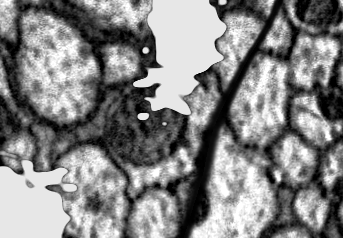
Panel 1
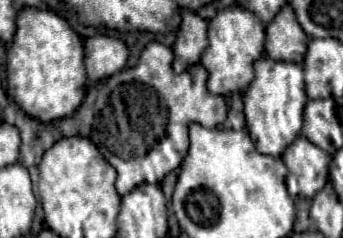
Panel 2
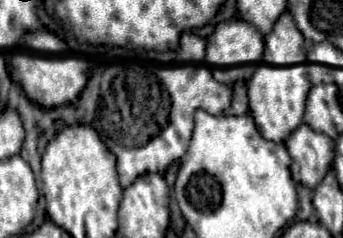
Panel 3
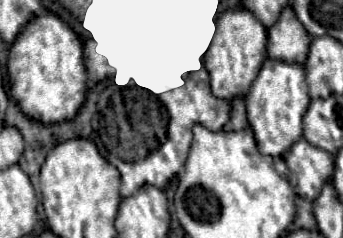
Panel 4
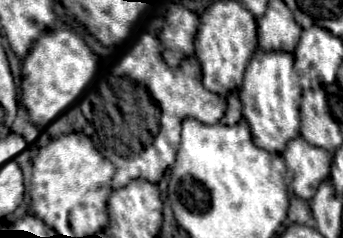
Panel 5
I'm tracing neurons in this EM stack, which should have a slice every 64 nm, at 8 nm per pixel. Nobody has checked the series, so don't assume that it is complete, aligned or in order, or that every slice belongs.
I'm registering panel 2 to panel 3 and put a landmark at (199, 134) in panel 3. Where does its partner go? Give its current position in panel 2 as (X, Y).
(197, 149)

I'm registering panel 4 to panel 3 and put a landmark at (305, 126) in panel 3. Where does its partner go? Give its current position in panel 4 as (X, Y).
(303, 141)

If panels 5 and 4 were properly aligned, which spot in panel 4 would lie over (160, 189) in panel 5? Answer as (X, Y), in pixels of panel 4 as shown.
(169, 197)

